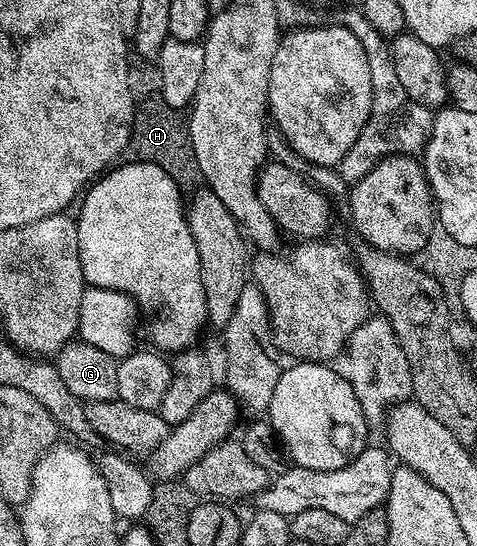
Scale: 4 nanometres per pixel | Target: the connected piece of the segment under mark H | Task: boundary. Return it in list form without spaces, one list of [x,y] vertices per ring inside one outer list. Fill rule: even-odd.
[[[160,101],[146,111],[138,110],[133,117],[133,132],[121,154],[121,163],[150,163],[159,165],[177,186],[182,189],[196,188],[199,183],[199,172],[195,161],[195,149],[191,145],[189,125],[186,116],[176,107],[169,107]]]

